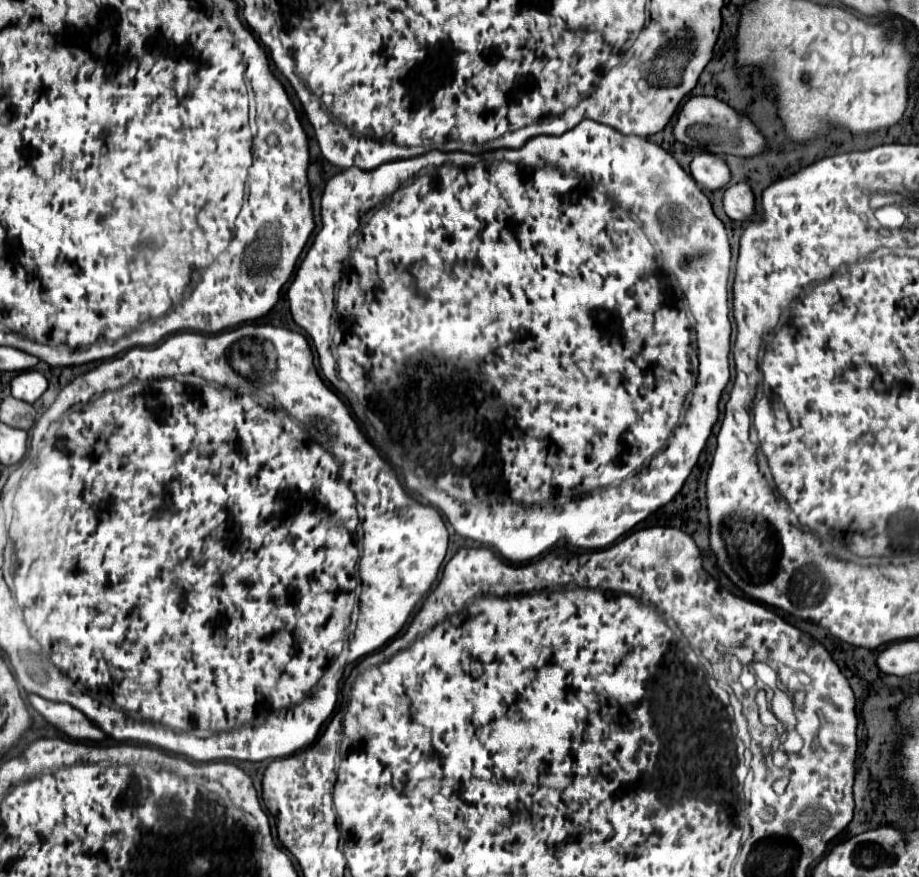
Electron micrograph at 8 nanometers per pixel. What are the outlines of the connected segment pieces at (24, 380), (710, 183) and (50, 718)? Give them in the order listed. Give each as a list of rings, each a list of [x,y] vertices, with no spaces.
[[[29,370],[29,372],[21,372],[13,378],[11,382],[11,394],[19,400],[25,402],[35,402],[43,392],[47,390],[47,380],[41,372],[37,370]]]
[[[697,154],[691,162],[691,174],[695,182],[705,190],[721,190],[731,180],[731,170],[727,162],[715,154]]]
[[[29,694],[29,702],[49,724],[57,726],[61,732],[65,732],[73,740],[93,740],[93,742],[107,740],[107,736],[97,724],[89,722],[85,714],[81,714],[69,704],[41,700],[39,696],[33,696],[33,694]]]

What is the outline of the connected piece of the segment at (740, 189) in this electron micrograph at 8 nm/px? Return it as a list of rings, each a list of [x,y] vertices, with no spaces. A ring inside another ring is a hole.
[[[745,182],[731,184],[725,190],[723,206],[725,206],[725,214],[731,220],[743,222],[743,220],[749,220],[755,216],[755,196]]]

